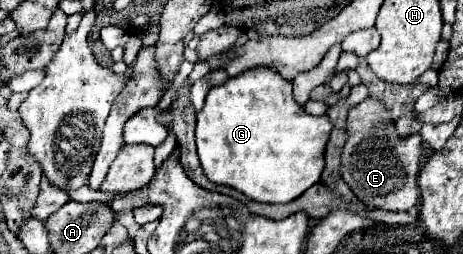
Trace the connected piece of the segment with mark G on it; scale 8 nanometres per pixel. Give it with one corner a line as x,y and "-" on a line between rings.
252,68
240,76
228,78
222,86
214,86
208,92
204,108
198,112
196,146
208,180
232,186
252,200
282,204
296,200
304,190
320,180
330,132
332,126
328,116
310,116
296,104
296,100
292,100
292,82
280,78
272,68

